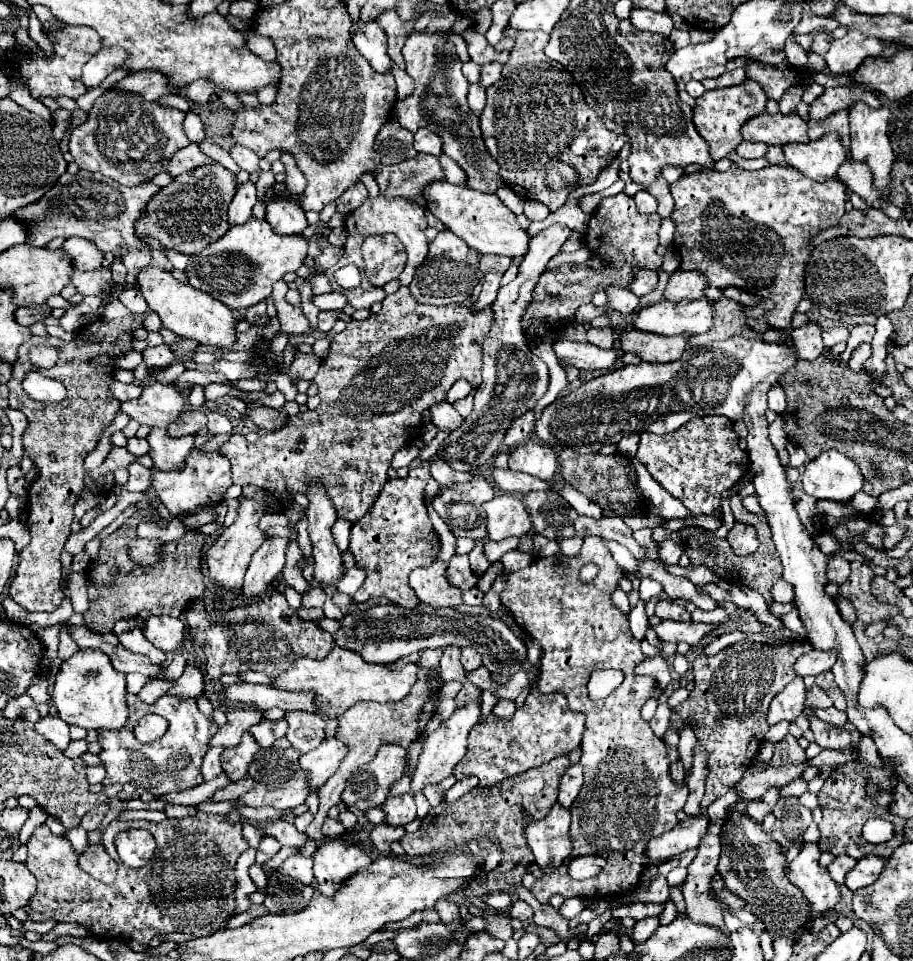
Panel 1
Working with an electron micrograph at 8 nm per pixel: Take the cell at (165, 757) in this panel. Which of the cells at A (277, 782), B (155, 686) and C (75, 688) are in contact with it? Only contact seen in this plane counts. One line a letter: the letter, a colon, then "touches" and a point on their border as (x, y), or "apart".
A: apart
B: touches (150, 703)
C: touches (126, 720)

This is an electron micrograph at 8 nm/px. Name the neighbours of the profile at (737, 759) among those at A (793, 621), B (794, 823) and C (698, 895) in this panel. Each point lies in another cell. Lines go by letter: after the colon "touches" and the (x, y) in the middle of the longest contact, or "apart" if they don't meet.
A: touches (801, 637)
B: apart
C: touches (718, 797)

